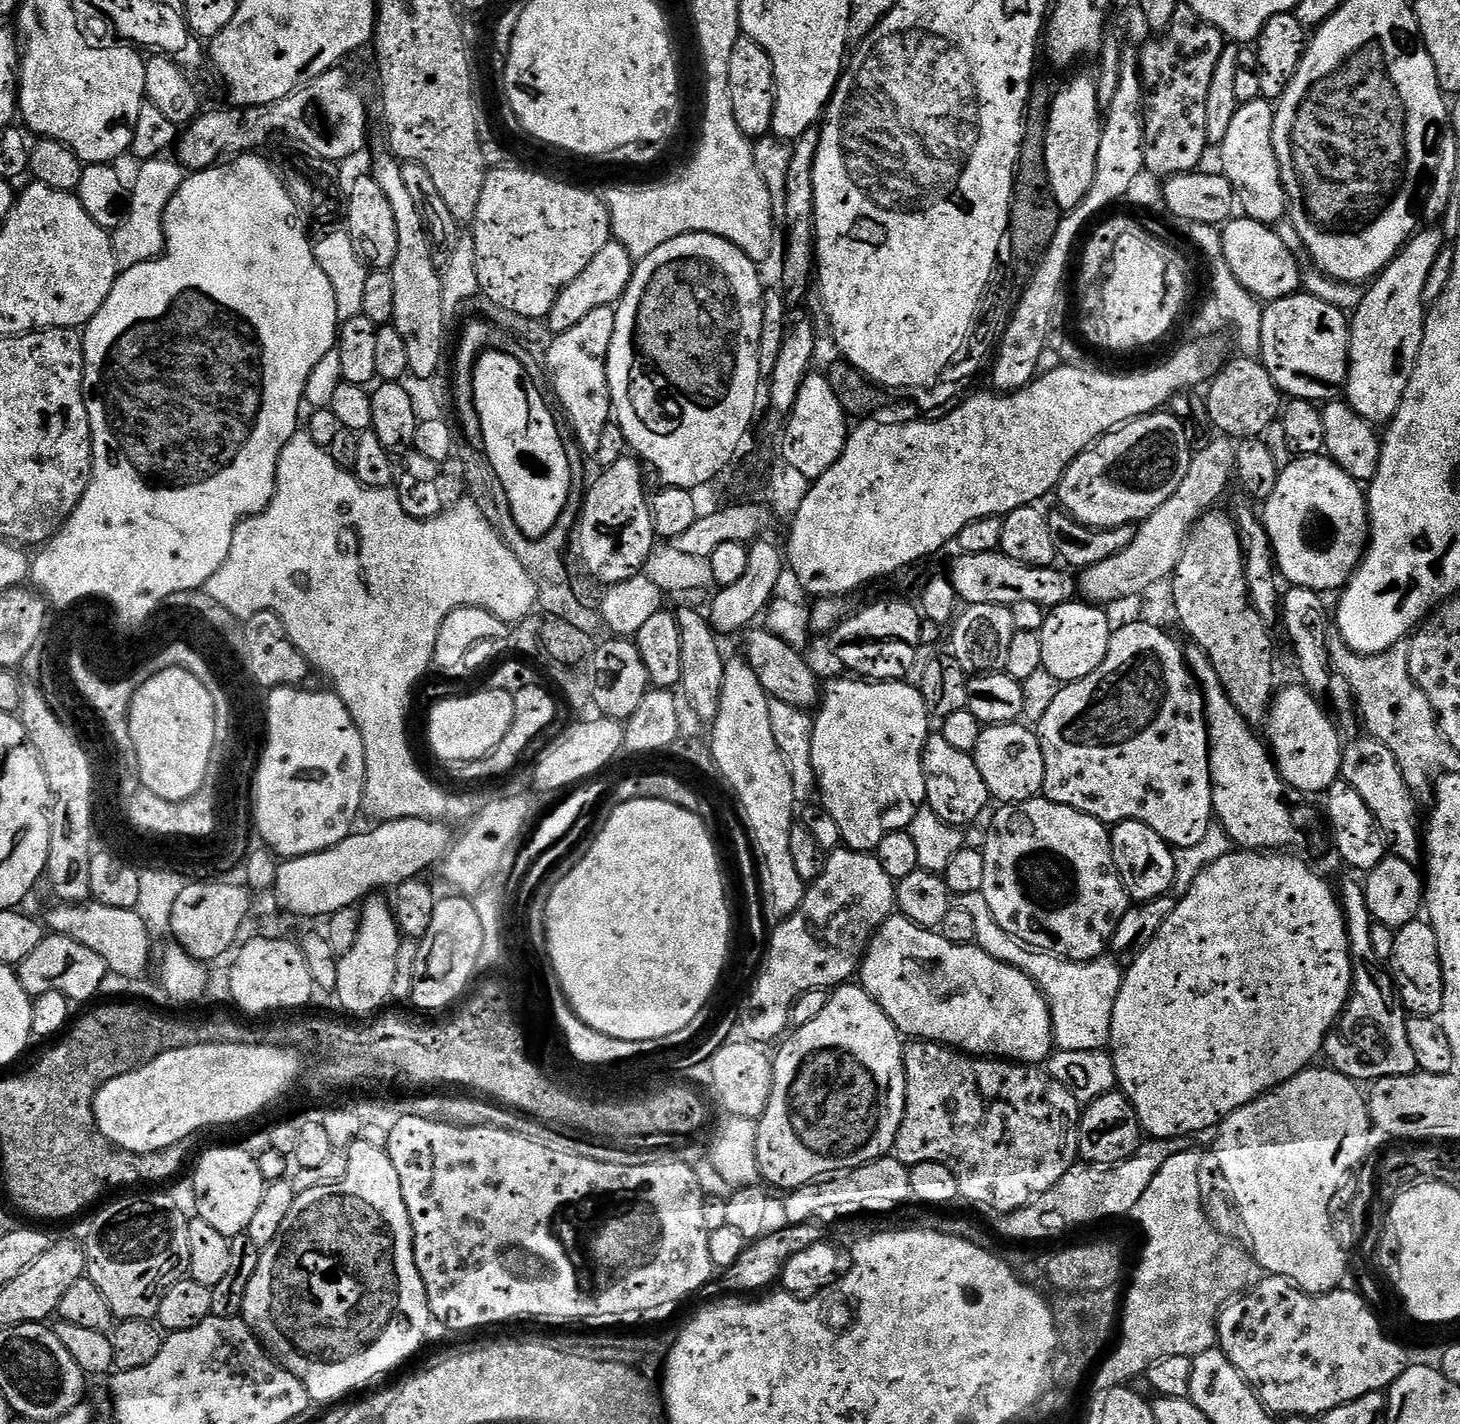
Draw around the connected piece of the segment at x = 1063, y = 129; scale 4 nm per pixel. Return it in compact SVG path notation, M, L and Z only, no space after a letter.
M1076 76L1064 89L1057 91L1052 98L1052 107L1048 114L1048 127L1044 129L1046 134L1046 146L1044 147L1044 157L1046 158L1046 170L1048 171L1048 187L1052 190L1052 197L1056 199L1056 204L1060 208L1061 213L1071 212L1073 208L1079 206L1083 199L1086 198L1087 192L1091 188L1091 183L1094 182L1095 176L1095 163L1098 160L1099 140L1102 127L1102 102L1100 106L1100 100L1096 97L1096 84L1088 76Z

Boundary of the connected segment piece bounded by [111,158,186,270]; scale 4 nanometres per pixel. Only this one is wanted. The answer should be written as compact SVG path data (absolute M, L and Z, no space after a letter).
M157 158L143 161L139 165L140 173L136 176L136 185L131 185L132 205L128 217L111 233L112 249L117 269L133 268L147 260L157 259L164 250L164 211L174 198L174 194L186 179L183 164L172 158Z

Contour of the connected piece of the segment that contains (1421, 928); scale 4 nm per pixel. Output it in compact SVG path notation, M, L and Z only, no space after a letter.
M1417 918L1395 929L1395 934L1390 975L1405 1013L1413 1017L1439 1017L1444 1005L1444 975L1438 954L1438 938L1431 924L1427 919Z

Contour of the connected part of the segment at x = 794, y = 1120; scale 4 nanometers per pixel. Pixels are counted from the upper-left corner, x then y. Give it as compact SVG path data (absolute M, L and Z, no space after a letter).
M856 982L842 984L839 988L835 989L829 995L826 1002L826 1010L822 1010L822 1014L818 1014L818 1018L814 1018L814 1022L806 1022L806 1026L795 1029L779 1045L779 1047L781 1046L780 1053L775 1053L772 1061L774 1086L770 1094L770 1102L756 1125L756 1153L758 1154L760 1175L765 1181L769 1180L767 1183L773 1189L775 1189L774 1187L784 1188L783 1190L801 1188L803 1184L811 1184L815 1181L831 1177L833 1174L847 1174L864 1164L880 1160L895 1149L896 1135L902 1126L904 1107L906 1106L904 1045L905 1041L902 1039L900 1031L894 1026L894 1022L890 1022L890 1018L882 1010L882 1006L878 1006L878 1002L874 1002L874 998L870 998L870 994L866 994L864 987Z

